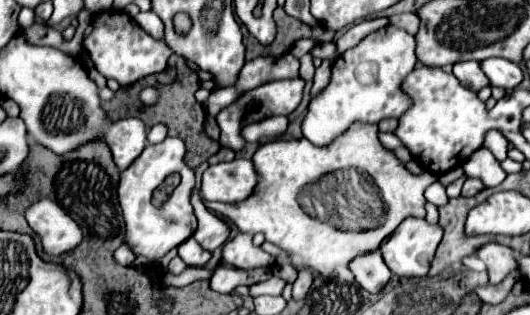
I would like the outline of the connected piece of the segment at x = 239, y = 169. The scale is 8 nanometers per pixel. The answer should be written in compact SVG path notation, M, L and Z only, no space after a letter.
M235 158L231 162L219 162L215 166L209 166L203 172L201 196L207 202L241 202L253 192L257 182L259 178L253 170L251 160Z

